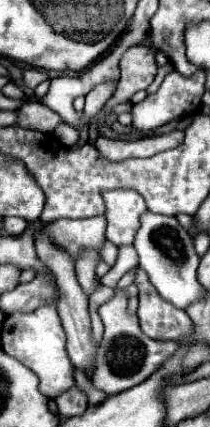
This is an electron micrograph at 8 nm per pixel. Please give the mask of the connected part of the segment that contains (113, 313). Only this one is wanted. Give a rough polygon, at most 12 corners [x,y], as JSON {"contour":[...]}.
{"contour":[[117,289],[91,383],[115,395],[143,383],[179,349],[155,341]]}

